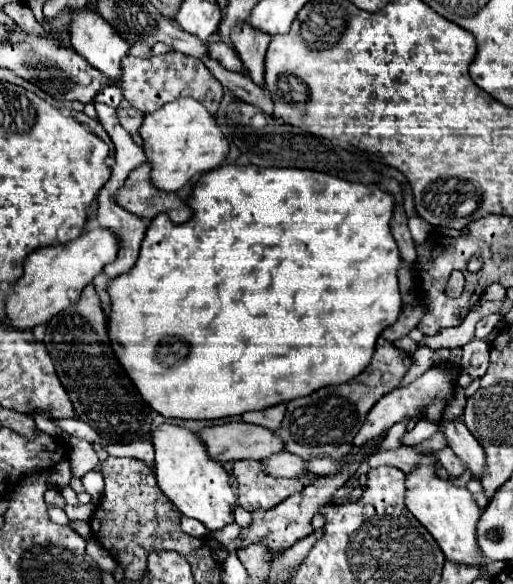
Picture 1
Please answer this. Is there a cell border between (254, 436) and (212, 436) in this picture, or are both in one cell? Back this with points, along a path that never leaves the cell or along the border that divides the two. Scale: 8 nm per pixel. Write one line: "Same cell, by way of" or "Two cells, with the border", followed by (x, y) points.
Same cell, by way of (231, 441)

